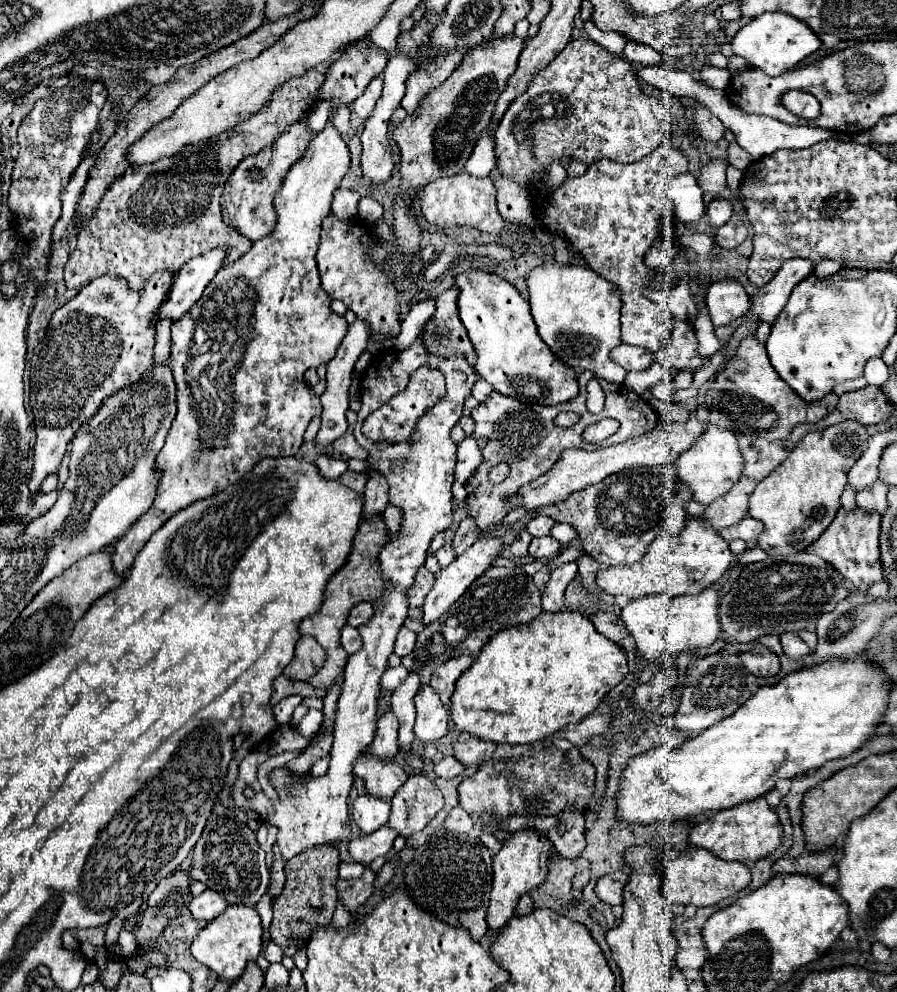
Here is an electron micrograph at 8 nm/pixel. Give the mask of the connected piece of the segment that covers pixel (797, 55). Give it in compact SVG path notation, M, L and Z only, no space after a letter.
M769 12L761 14L759 18L753 18L747 26L743 26L735 34L731 42L733 54L745 58L753 68L763 70L769 76L779 76L785 70L791 70L793 66L797 66L797 62L813 54L819 46L821 46L819 36L807 24L785 12Z

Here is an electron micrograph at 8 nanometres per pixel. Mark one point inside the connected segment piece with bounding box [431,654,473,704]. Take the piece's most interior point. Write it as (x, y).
(443, 680)

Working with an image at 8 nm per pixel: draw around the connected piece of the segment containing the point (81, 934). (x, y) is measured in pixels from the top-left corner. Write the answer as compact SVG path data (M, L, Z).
M105 926L87 928L87 930L67 930L63 934L63 946L81 952L89 962L93 962L97 946L105 944L103 938L105 938Z

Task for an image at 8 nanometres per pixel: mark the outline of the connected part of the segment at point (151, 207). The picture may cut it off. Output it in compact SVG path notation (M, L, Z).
M291 78L273 92L269 104L261 112L227 132L227 138L223 132L199 144L183 146L177 156L127 168L123 176L113 180L93 216L79 230L77 246L71 250L65 266L67 288L79 290L103 274L123 276L131 288L141 288L153 272L167 268L175 272L187 260L219 244L231 248L225 266L239 260L239 256L251 248L251 242L223 224L219 204L223 184L245 156L259 152L279 138L287 124L299 120L311 106L311 100L311 84L305 78Z

